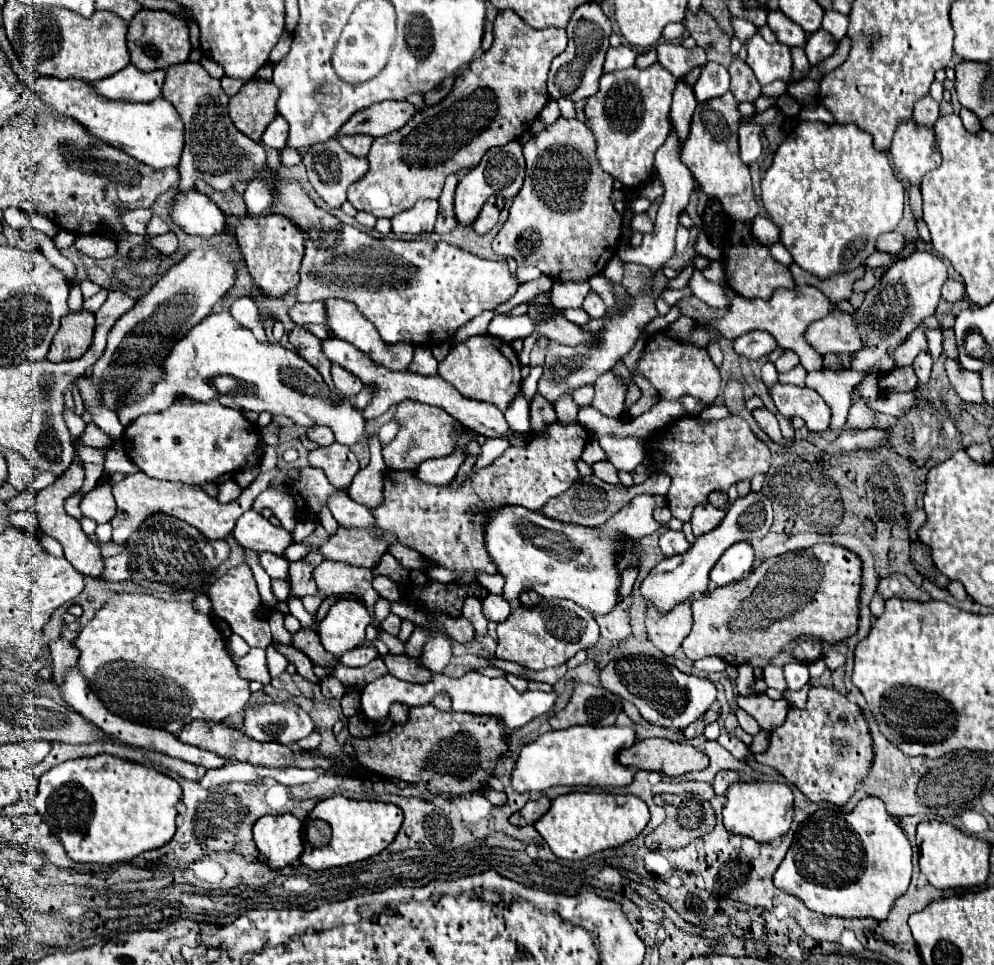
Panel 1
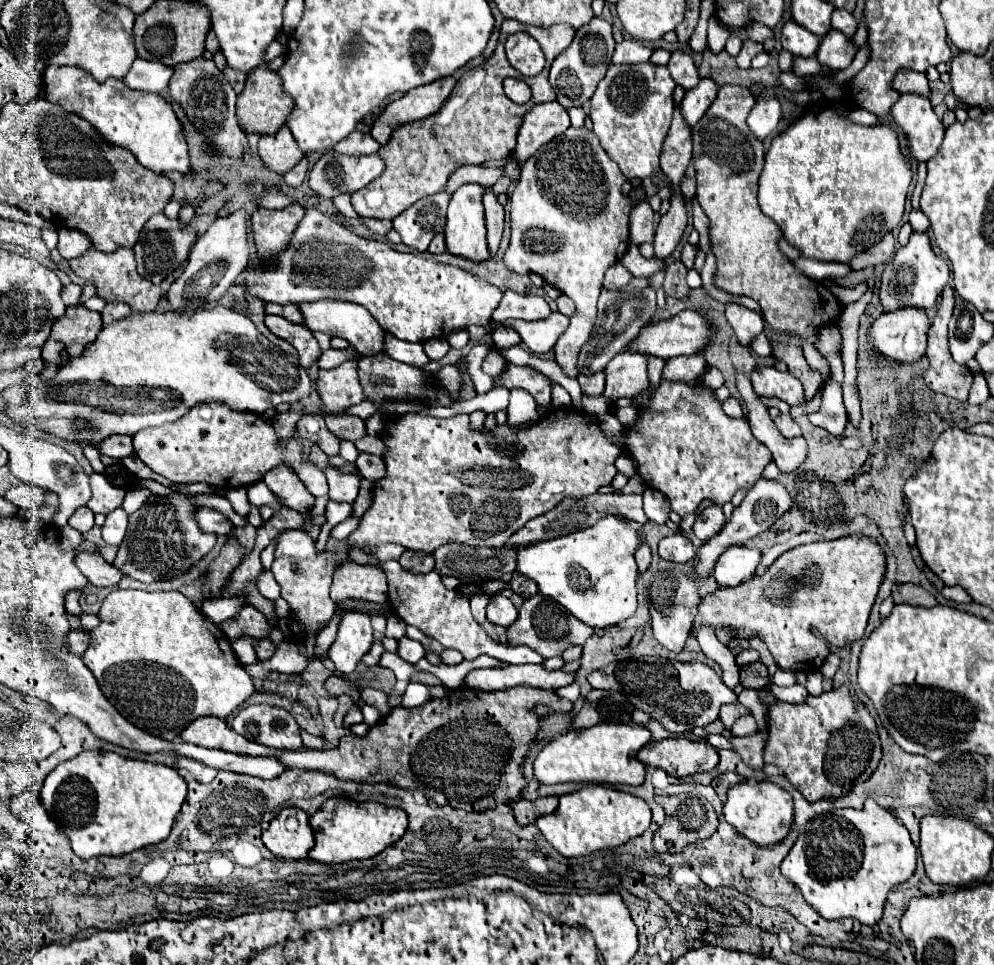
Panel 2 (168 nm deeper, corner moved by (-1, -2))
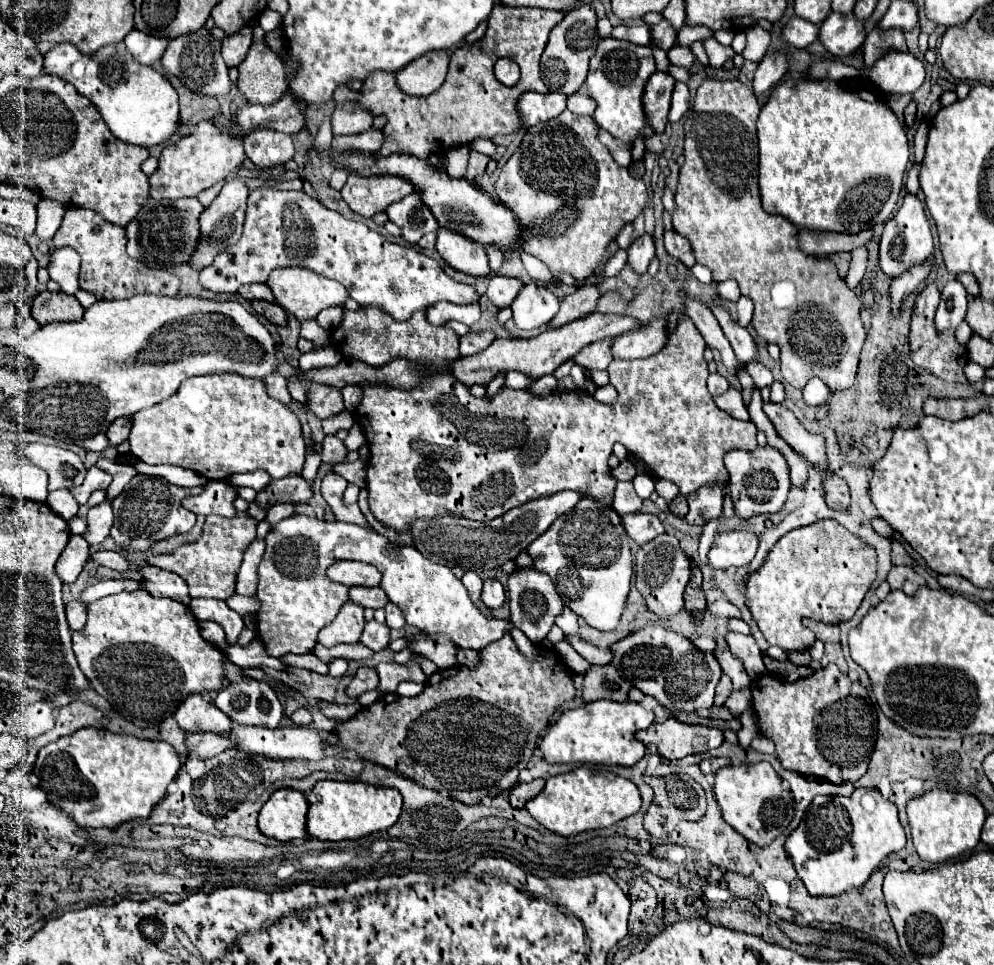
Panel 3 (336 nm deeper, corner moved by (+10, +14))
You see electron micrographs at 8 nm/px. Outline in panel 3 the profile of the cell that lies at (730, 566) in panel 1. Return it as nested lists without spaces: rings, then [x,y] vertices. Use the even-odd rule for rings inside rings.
[[[733,530],[721,532],[711,550],[709,550],[709,564],[713,568],[739,568],[753,560],[757,550],[757,536],[747,530]]]

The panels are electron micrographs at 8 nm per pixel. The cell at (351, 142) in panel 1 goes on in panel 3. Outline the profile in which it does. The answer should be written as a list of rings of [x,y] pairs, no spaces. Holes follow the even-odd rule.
[[[343,104],[337,106],[331,116],[331,128],[333,136],[345,136],[345,134],[357,134],[371,128],[373,116],[367,114],[357,104]]]

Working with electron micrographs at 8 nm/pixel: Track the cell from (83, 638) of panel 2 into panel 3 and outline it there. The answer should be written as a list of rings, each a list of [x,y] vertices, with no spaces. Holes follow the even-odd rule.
[[[71,600],[67,606],[65,606],[65,612],[67,612],[67,622],[69,622],[69,628],[75,632],[75,630],[81,630],[85,626],[85,616],[87,616],[87,608],[79,602],[79,600]]]

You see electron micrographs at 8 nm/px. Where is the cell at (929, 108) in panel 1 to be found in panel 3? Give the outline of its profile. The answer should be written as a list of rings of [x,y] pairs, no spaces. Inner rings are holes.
[[[877,28],[871,30],[865,40],[865,66],[873,68],[873,64],[891,50],[907,52],[903,32],[877,32]]]

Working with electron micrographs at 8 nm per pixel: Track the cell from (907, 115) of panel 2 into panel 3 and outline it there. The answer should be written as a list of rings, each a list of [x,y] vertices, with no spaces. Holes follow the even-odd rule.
[[[889,52],[873,68],[865,68],[871,82],[885,94],[913,94],[925,80],[925,68],[909,52]]]

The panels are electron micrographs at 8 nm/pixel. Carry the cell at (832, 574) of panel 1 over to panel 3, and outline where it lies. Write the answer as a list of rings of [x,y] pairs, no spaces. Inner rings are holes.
[[[821,520],[811,526],[795,528],[775,542],[761,568],[745,578],[745,604],[770,646],[778,646],[785,652],[809,650],[815,640],[807,638],[811,630],[807,630],[801,620],[807,617],[825,624],[839,624],[853,618],[863,596],[875,580],[875,566],[877,552],[871,544],[849,532],[837,520]]]

